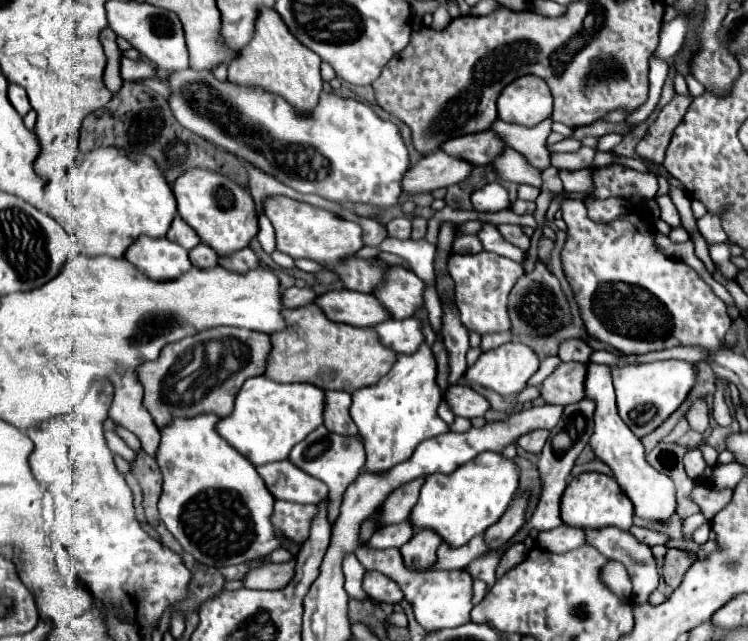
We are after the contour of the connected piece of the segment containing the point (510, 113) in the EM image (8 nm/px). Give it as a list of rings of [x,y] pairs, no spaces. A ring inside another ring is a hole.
[[[522,76],[498,98],[498,118],[508,124],[536,126],[552,114],[552,92],[538,76]]]

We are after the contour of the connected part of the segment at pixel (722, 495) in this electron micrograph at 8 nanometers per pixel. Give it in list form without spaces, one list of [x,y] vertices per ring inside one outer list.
[[[698,482],[694,484],[692,490],[692,500],[700,506],[700,512],[706,516],[706,520],[712,520],[714,514],[718,514],[718,510],[722,510],[732,498],[732,490],[722,490],[722,492],[714,492],[710,488],[710,484]]]

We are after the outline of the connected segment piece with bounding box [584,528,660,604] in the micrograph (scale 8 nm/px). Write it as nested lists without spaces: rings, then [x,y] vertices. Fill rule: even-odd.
[[[602,528],[602,530],[584,530],[586,534],[586,544],[594,546],[600,554],[604,554],[610,560],[618,560],[620,564],[624,564],[630,580],[632,580],[632,594],[634,594],[634,602],[636,604],[648,604],[648,596],[656,590],[660,574],[656,568],[656,560],[650,552],[650,546],[638,542],[630,532],[618,530],[618,528]]]

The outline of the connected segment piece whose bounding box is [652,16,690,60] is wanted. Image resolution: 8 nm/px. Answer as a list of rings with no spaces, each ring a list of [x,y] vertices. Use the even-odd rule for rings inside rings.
[[[676,16],[672,22],[664,24],[660,30],[660,44],[652,52],[652,56],[662,60],[672,60],[680,50],[680,46],[684,44],[688,28],[690,28],[690,20],[686,16]]]

